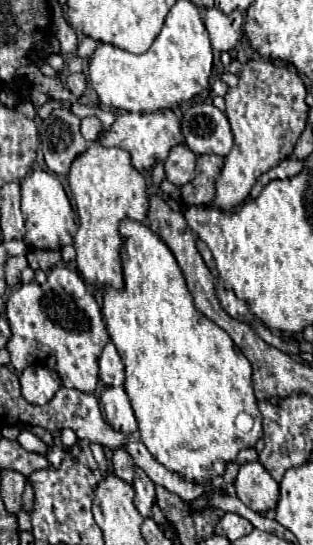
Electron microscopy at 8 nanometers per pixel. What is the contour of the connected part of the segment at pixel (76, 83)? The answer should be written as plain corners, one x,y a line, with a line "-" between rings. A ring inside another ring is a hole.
72,73
72,75
68,75
66,87
68,87
76,97
80,97
80,95
86,91
86,75
84,75
84,73

